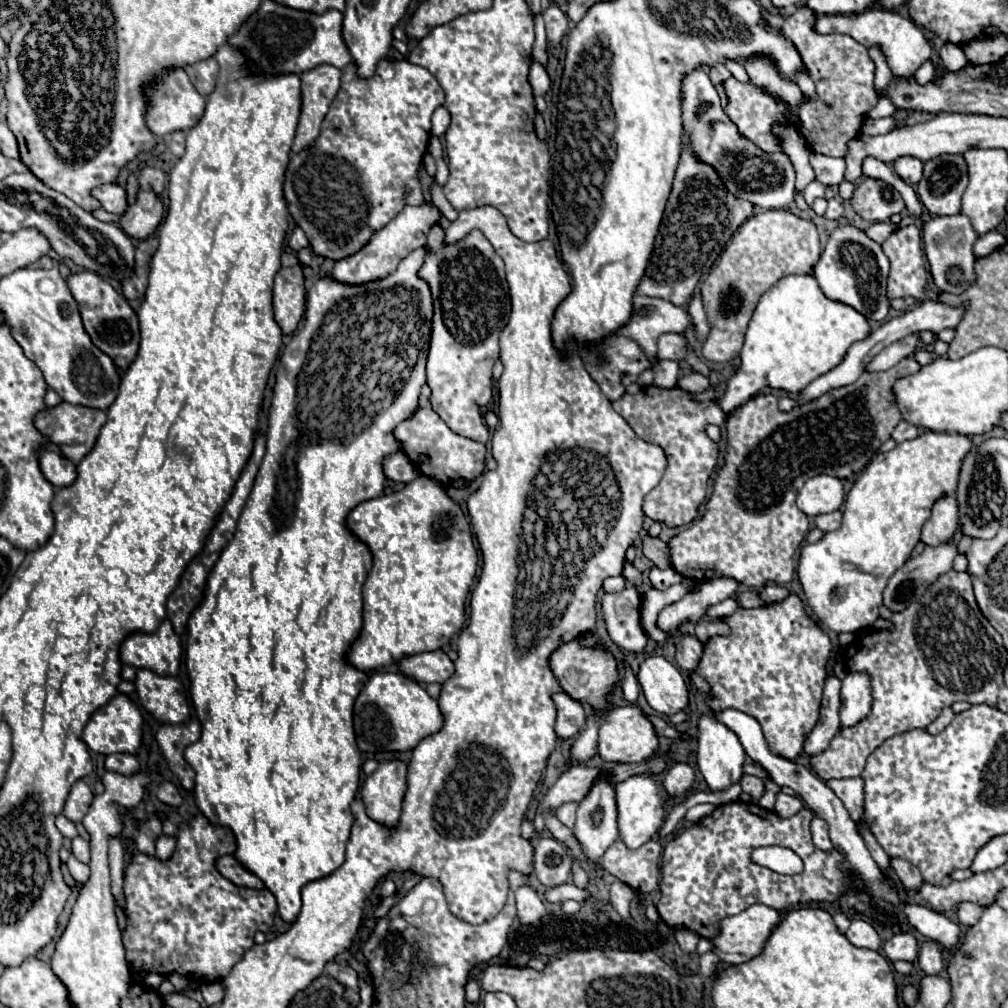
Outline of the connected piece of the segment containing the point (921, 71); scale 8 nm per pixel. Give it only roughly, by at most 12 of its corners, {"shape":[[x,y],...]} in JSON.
{"shape":[[928,60],[914,74],[922,86],[936,78],[934,66]]}

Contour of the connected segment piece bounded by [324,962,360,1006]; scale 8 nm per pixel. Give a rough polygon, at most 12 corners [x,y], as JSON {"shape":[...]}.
{"shape":[[328,962],[324,974],[346,986],[346,1000],[358,1006],[356,970]]}

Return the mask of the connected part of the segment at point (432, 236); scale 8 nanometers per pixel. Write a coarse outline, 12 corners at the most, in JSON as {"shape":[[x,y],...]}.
{"shape":[[480,230],[420,268],[434,302],[432,410],[486,442],[504,262]]}

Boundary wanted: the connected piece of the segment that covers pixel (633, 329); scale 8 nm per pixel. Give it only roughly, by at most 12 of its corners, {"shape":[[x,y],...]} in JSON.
{"shape":[[636,294],[618,334],[636,340],[655,362],[658,336],[692,328],[686,308]]}

